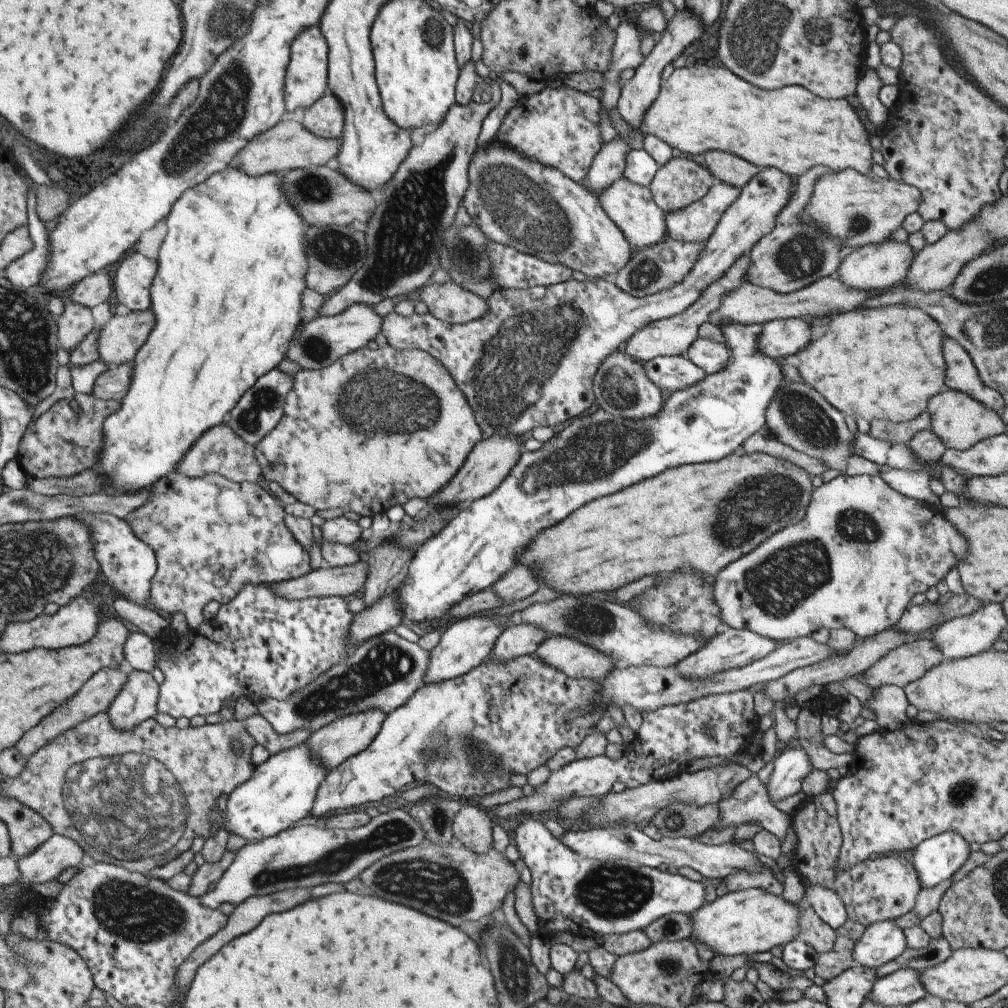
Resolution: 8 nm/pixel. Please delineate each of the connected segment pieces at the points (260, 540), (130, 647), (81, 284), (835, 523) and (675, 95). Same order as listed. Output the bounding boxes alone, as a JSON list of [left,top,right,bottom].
[[123,472,311,629],[122,631,157,672],[69,271,112,308],[712,475,967,641],[640,64,873,177]]

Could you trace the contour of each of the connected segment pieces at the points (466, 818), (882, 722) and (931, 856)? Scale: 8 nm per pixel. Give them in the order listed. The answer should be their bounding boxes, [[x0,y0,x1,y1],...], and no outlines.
[[451,804,491,854],[864,685,911,731],[913,831,969,887]]

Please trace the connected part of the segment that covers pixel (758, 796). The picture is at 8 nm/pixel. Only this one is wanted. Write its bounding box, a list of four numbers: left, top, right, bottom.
[713,774,791,842]

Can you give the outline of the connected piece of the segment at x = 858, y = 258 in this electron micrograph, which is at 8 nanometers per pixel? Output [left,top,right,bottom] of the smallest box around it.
[835,236,915,291]

